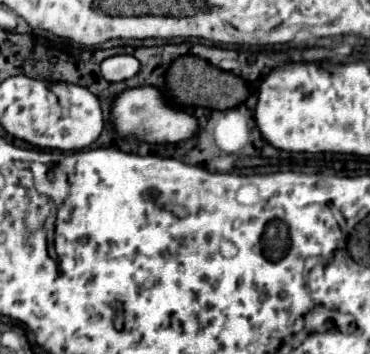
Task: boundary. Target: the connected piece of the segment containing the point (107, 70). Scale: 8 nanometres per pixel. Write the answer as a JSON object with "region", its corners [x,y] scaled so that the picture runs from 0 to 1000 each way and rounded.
{"region":[[[300,158],[289,169],[273,175],[273,215],[289,232],[327,232],[327,226],[349,226],[376,203],[376,169],[365,158]]]}

